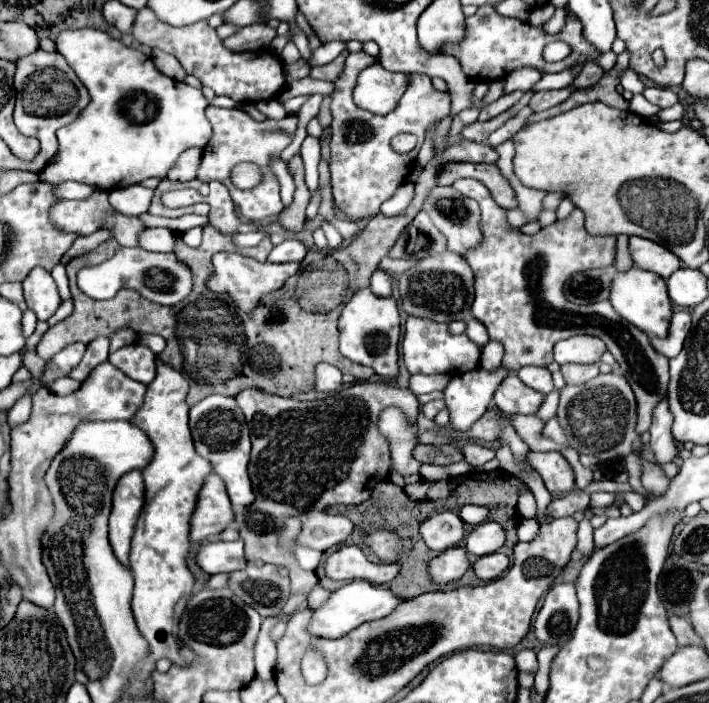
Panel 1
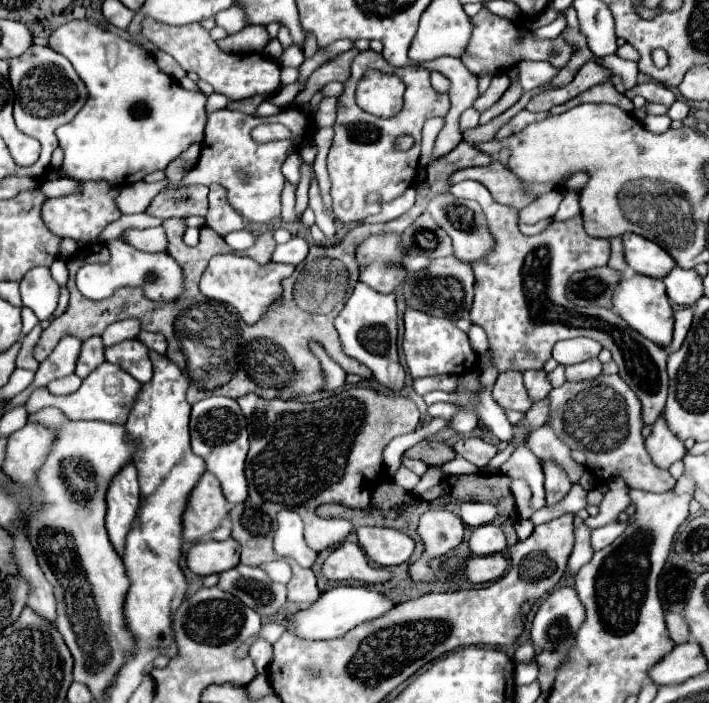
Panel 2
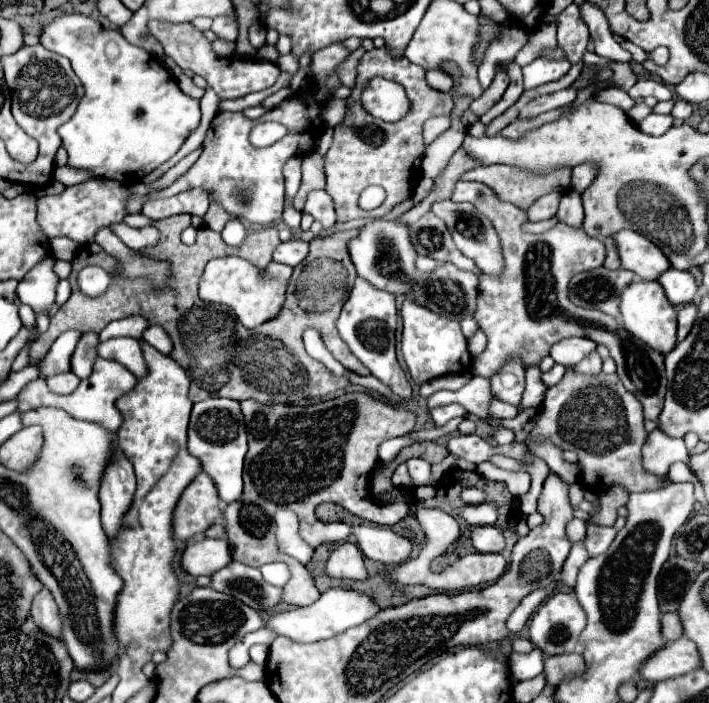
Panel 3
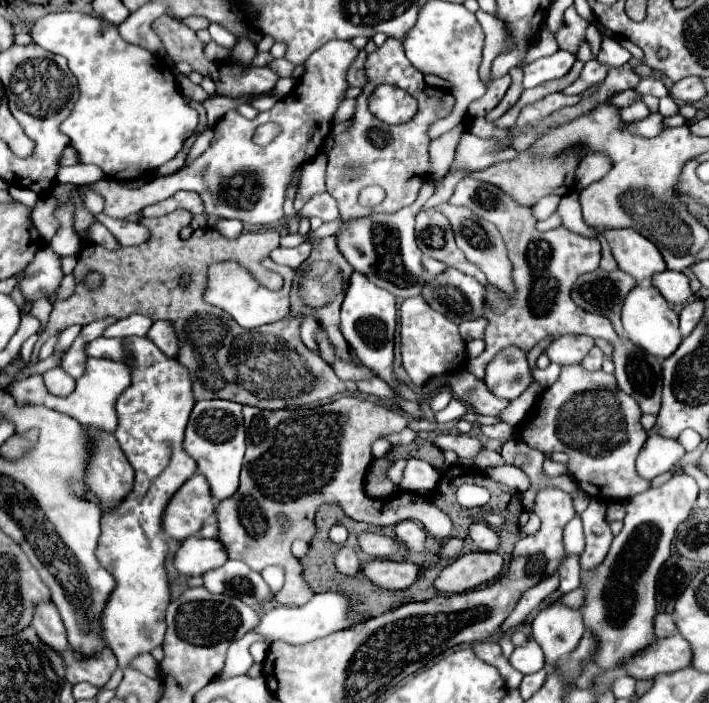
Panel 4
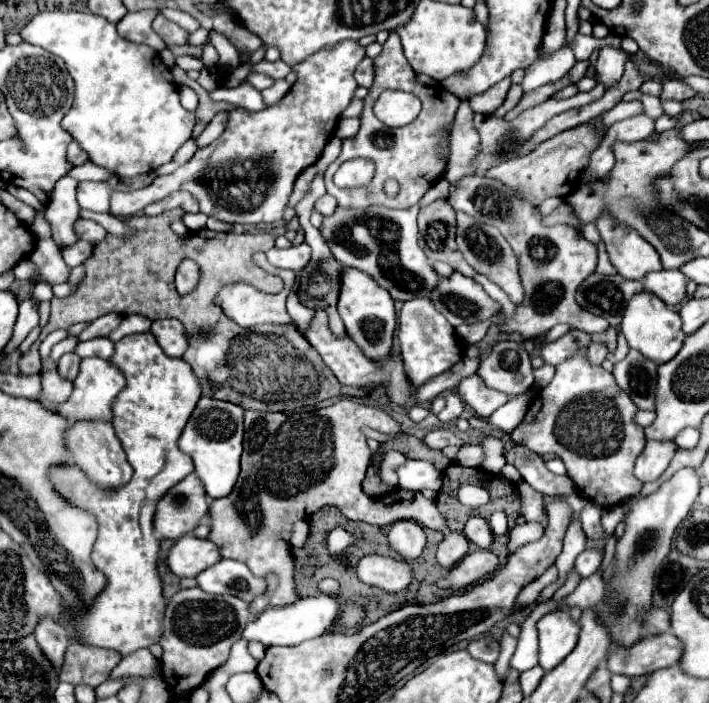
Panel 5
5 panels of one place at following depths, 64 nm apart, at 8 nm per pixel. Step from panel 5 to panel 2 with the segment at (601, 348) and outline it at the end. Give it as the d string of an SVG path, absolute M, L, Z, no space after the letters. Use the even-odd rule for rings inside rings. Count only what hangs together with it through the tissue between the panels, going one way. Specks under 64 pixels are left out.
M598 358L566 366L566 378L568 380L592 380L594 376L600 376L600 372L602 372L602 364Z

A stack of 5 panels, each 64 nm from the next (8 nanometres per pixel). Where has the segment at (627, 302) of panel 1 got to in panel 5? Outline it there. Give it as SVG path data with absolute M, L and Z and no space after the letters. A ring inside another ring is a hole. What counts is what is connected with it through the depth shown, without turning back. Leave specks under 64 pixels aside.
M640 292L628 302L628 308L624 310L624 318L622 318L622 334L626 336L630 348L638 350L644 358L656 364L672 360L680 352L686 338L682 332L680 314L670 310L658 296L650 292Z

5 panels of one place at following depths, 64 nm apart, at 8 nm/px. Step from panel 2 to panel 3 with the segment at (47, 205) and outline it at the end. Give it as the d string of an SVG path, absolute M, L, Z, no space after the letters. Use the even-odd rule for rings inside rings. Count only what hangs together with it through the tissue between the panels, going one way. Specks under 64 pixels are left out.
M92 178L82 184L68 186L62 194L40 196L36 200L36 206L38 206L36 218L42 232L48 238L68 236L80 244L90 244L98 228L108 226L112 222L122 222L122 218L128 214L126 206L130 198L132 194L124 184L118 184L116 180L106 180L106 178Z

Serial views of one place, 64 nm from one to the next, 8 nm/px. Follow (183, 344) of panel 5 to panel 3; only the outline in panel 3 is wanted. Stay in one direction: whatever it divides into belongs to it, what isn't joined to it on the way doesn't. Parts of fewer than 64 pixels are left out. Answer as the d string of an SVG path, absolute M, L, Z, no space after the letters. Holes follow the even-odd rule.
M150 326L144 336L142 336L150 346L154 346L156 350L160 350L162 354L170 354L172 352L172 340L168 336L168 332L164 332L164 328L158 326Z

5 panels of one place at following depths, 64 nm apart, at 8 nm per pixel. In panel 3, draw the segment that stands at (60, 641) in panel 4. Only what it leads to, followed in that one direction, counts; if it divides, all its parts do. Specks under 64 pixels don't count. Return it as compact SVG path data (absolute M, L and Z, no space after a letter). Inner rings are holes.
M44 588L40 594L36 594L36 598L32 602L32 620L42 632L48 632L48 636L56 636L56 640L62 640L58 606L52 600L52 594L48 592L48 588Z

